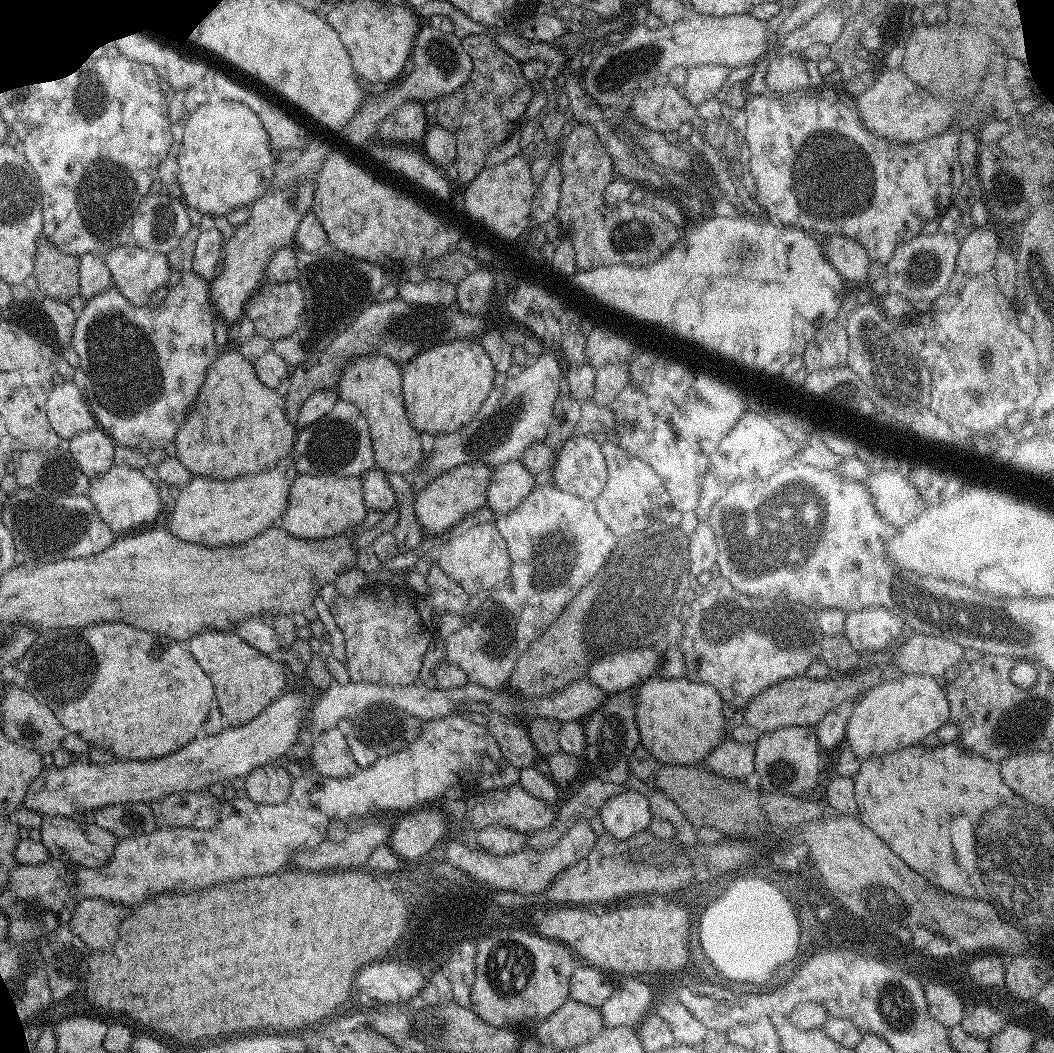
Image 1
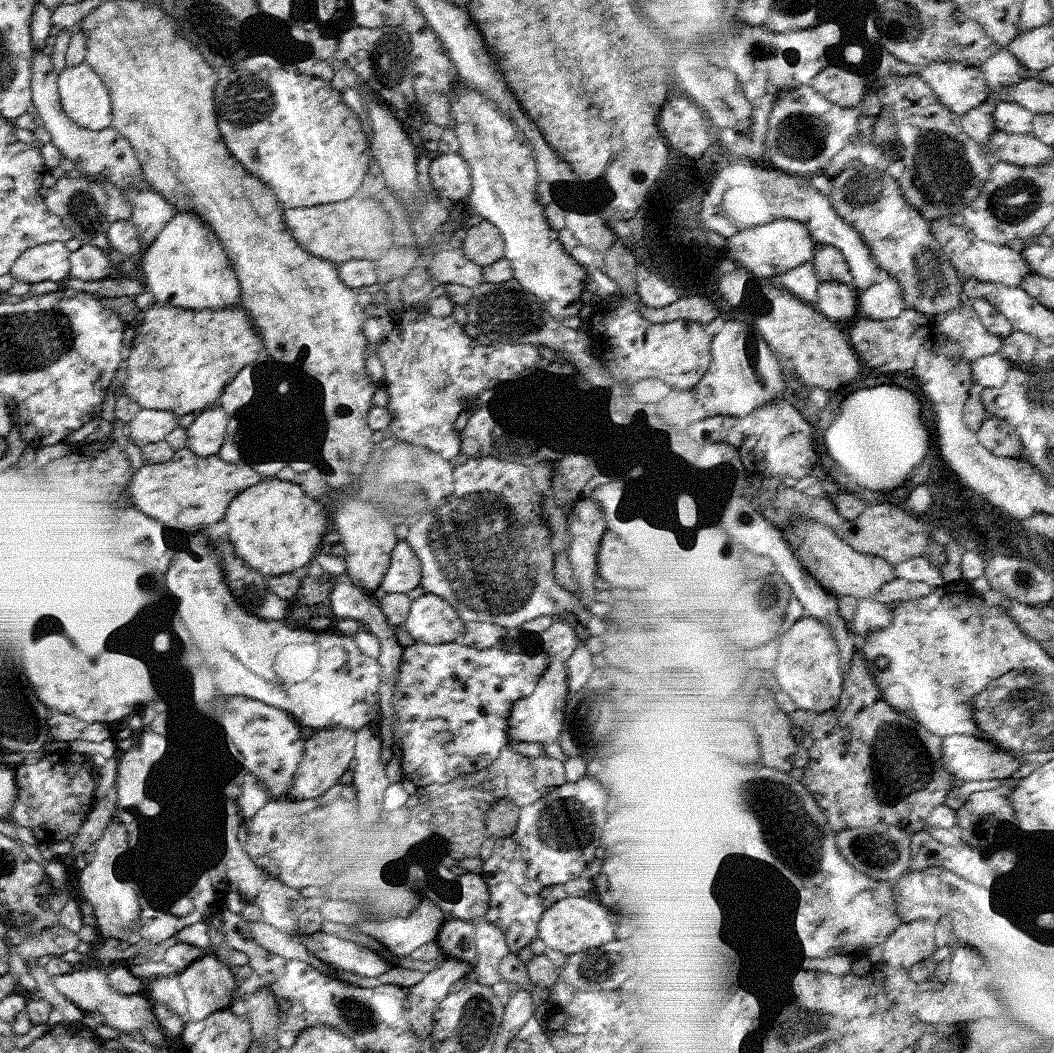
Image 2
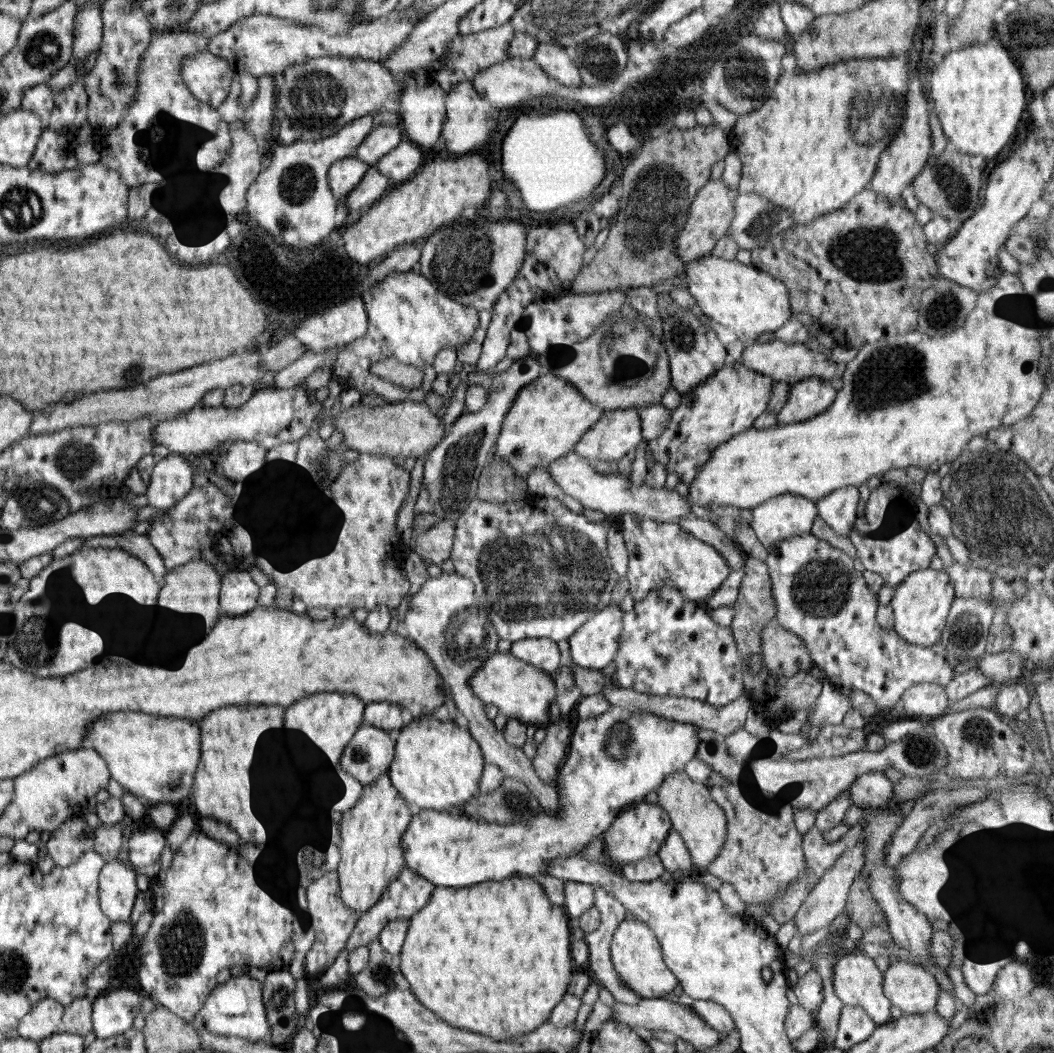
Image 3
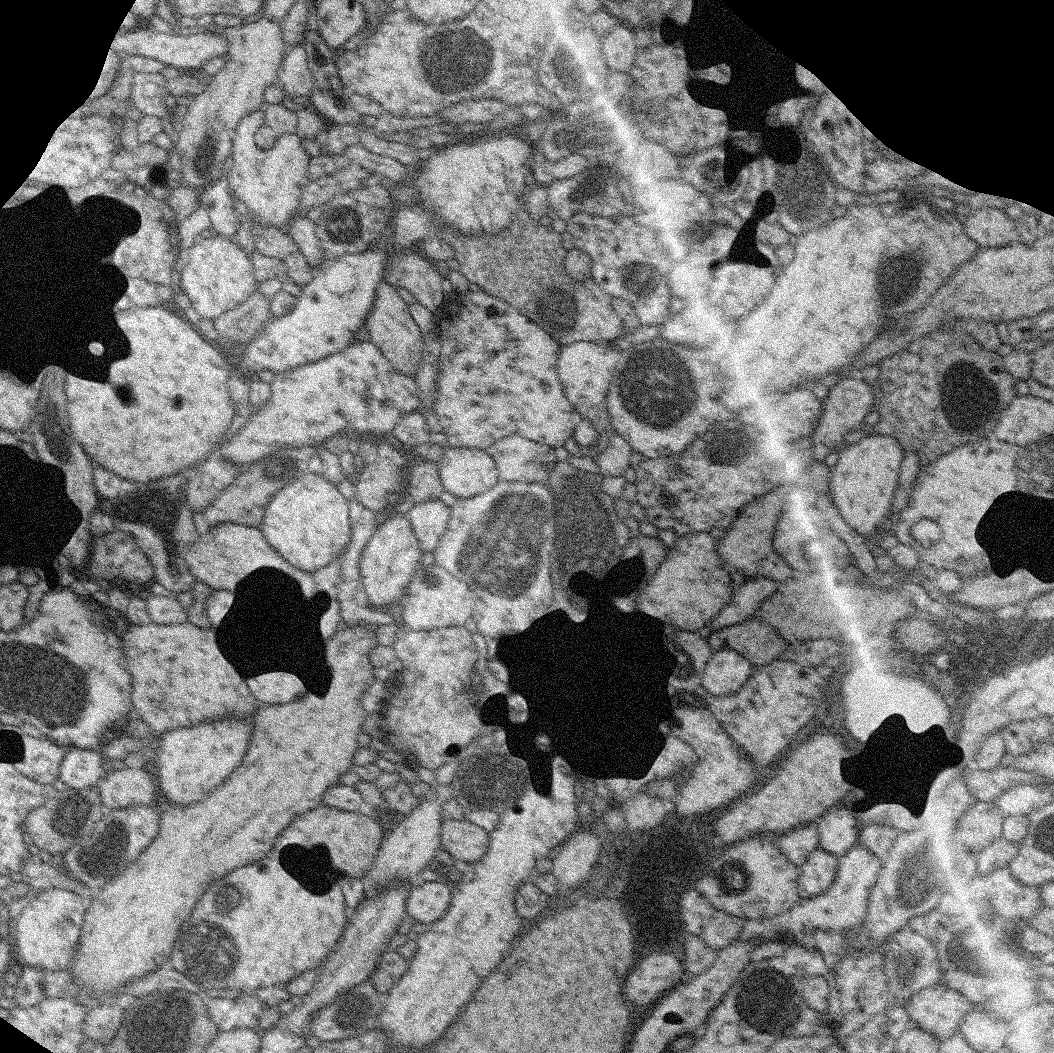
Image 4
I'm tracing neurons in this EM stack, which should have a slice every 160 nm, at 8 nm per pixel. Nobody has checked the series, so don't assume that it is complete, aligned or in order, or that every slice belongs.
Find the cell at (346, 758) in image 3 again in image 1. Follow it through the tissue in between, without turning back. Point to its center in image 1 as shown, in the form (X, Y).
(339, 442)

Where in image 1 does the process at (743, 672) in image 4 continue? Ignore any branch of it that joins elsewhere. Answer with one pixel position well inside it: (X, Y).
(624, 814)

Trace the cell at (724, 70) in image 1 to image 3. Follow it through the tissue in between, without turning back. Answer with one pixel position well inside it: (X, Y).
(857, 981)

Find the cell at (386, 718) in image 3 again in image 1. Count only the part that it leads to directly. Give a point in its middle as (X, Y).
(379, 492)

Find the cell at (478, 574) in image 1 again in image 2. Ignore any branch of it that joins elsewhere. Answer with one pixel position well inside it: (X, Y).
(412, 481)

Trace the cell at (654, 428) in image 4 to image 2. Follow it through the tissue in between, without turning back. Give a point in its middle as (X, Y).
(596, 725)

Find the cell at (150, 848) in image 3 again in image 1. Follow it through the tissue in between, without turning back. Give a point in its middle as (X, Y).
(92, 449)

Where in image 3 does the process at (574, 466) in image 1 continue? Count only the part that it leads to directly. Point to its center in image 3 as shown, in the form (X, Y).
(594, 645)

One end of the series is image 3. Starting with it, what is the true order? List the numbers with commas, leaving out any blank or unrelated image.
3, 2, 4, 1

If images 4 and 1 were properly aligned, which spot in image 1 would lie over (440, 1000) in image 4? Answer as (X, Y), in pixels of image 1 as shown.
(208, 865)

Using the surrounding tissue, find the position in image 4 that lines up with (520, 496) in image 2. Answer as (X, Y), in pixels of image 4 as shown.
(545, 599)

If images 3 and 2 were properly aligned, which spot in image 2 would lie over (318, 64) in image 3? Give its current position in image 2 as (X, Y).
(891, 173)

